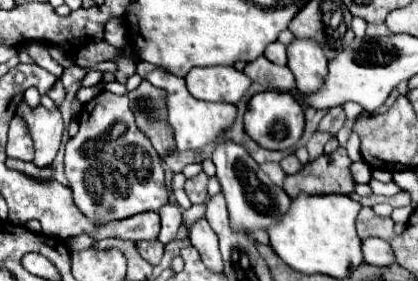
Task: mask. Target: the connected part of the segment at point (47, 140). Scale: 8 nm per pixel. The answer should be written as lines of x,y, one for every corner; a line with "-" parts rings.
22,99
16,115
20,119
24,119
28,133
34,141
34,149
36,149
36,157
34,157
34,165
38,167
46,167
54,161
58,149
60,149
60,141
62,141
62,131
64,131
64,123
60,117
60,111
48,111
46,107
38,105
38,107
28,107
28,103

